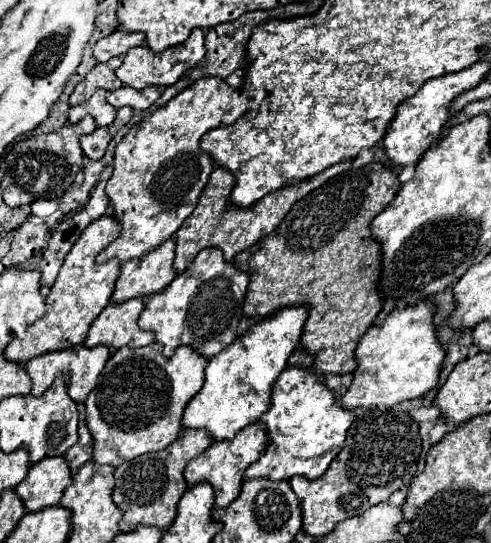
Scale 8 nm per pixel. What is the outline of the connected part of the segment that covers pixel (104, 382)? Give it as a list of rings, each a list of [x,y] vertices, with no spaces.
[[[160,343],[140,349],[116,349],[98,385],[86,397],[86,425],[94,437],[94,461],[122,465],[138,455],[166,449],[182,431],[182,413],[188,401],[200,391],[208,359],[180,345],[172,357],[164,357]]]

